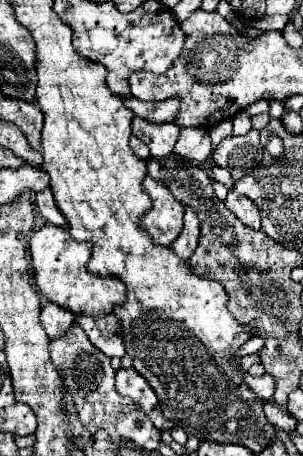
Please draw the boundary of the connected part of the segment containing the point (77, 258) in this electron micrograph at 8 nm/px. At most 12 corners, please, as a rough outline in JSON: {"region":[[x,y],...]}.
{"region":[[43,225],[29,251],[39,291],[73,315],[101,317],[125,285],[85,269],[91,245]]}

